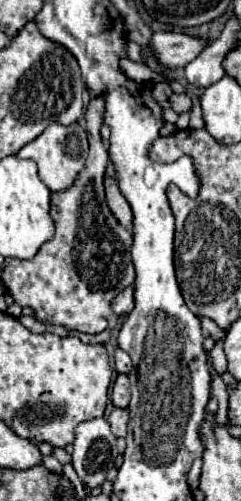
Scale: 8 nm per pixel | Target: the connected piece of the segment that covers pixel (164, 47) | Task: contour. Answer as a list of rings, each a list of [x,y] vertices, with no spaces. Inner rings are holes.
[[[155,32],[151,38],[153,52],[161,66],[183,68],[187,62],[197,58],[209,44],[205,38],[181,34],[181,32]]]

